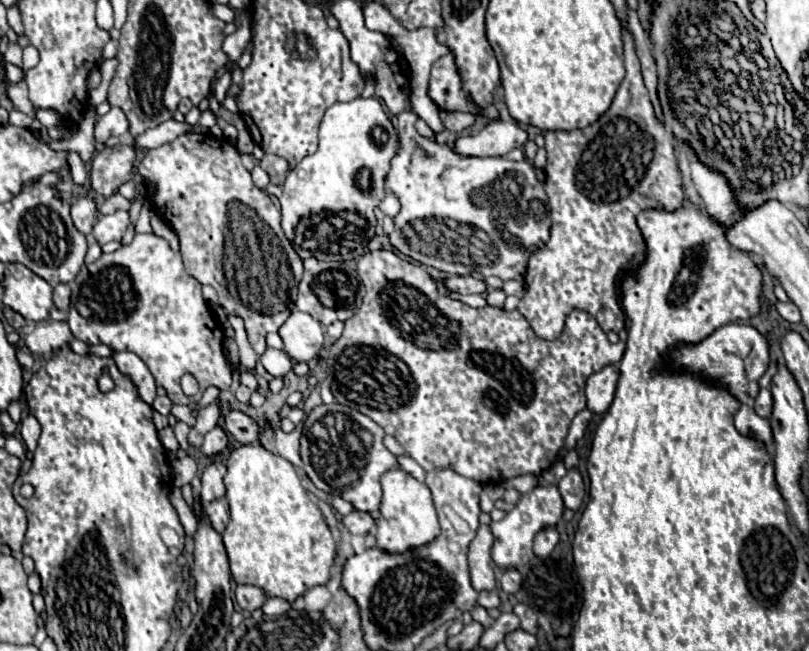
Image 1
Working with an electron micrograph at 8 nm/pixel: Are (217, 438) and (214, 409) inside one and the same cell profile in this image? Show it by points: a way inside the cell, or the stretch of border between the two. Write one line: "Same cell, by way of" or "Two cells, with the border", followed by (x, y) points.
Two cells, with the border (198, 451), (204, 442), (207, 432), (218, 426)

